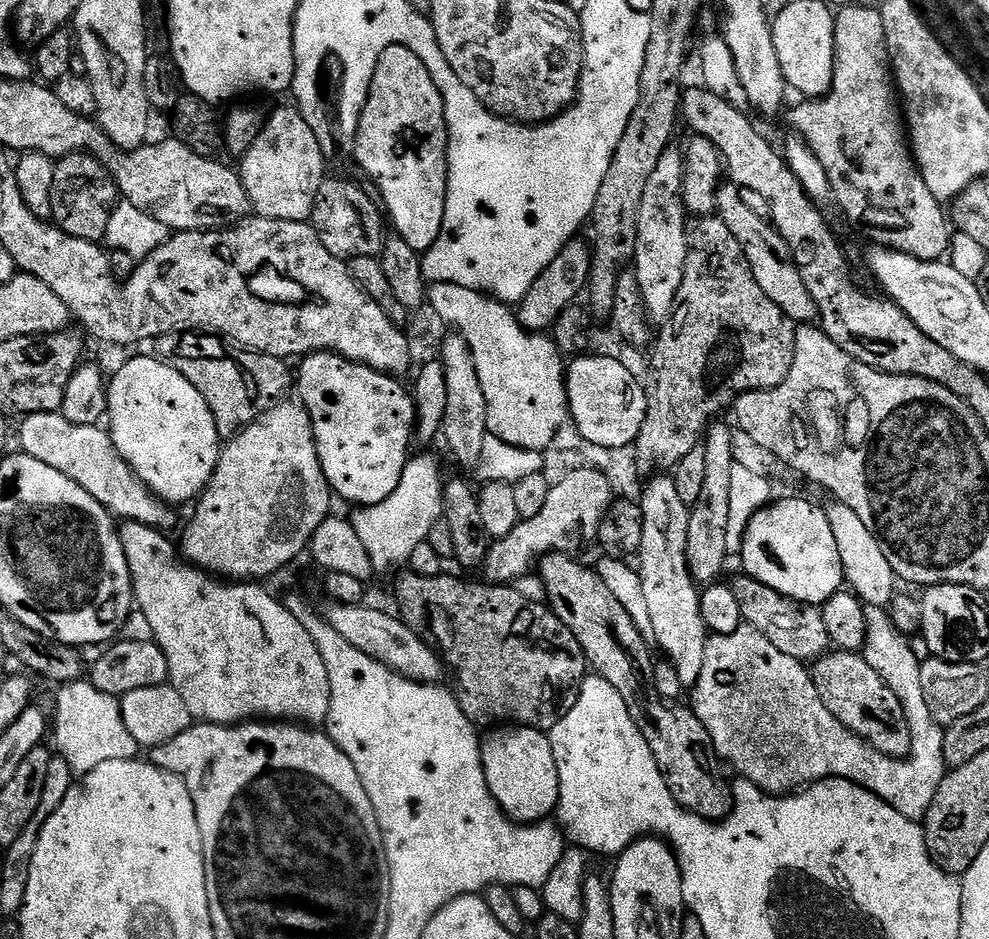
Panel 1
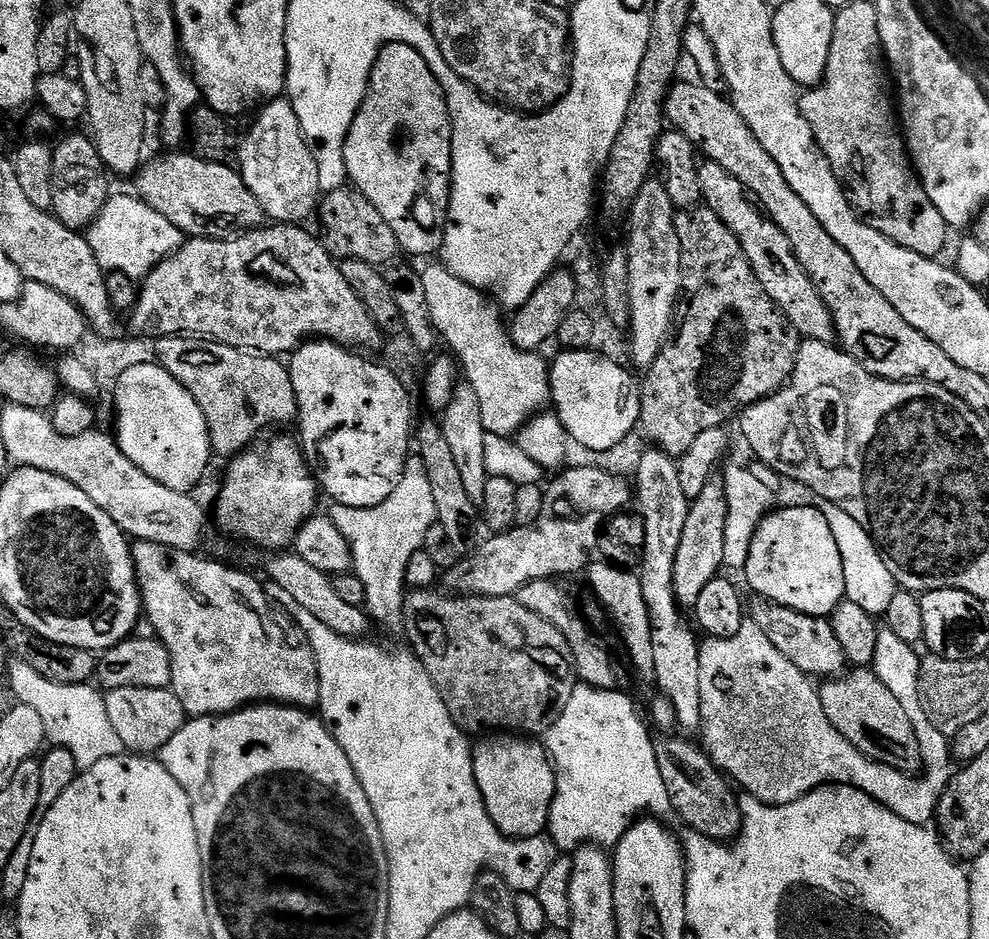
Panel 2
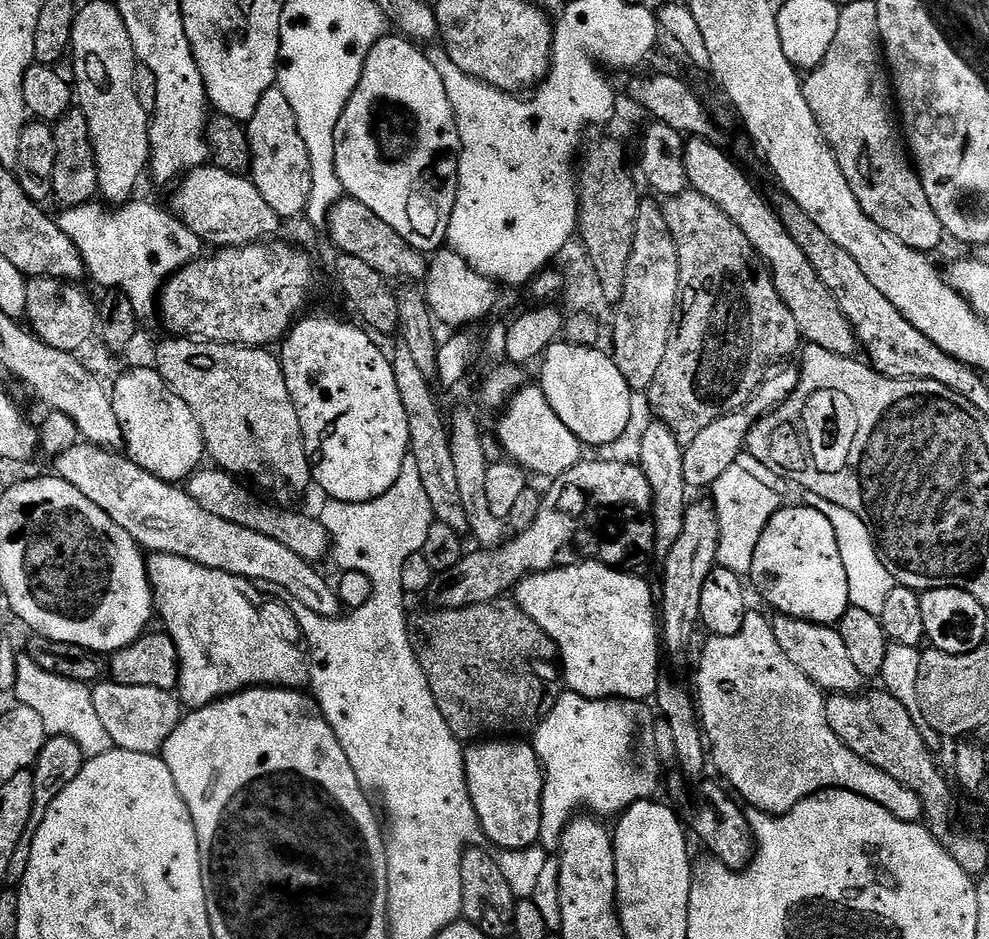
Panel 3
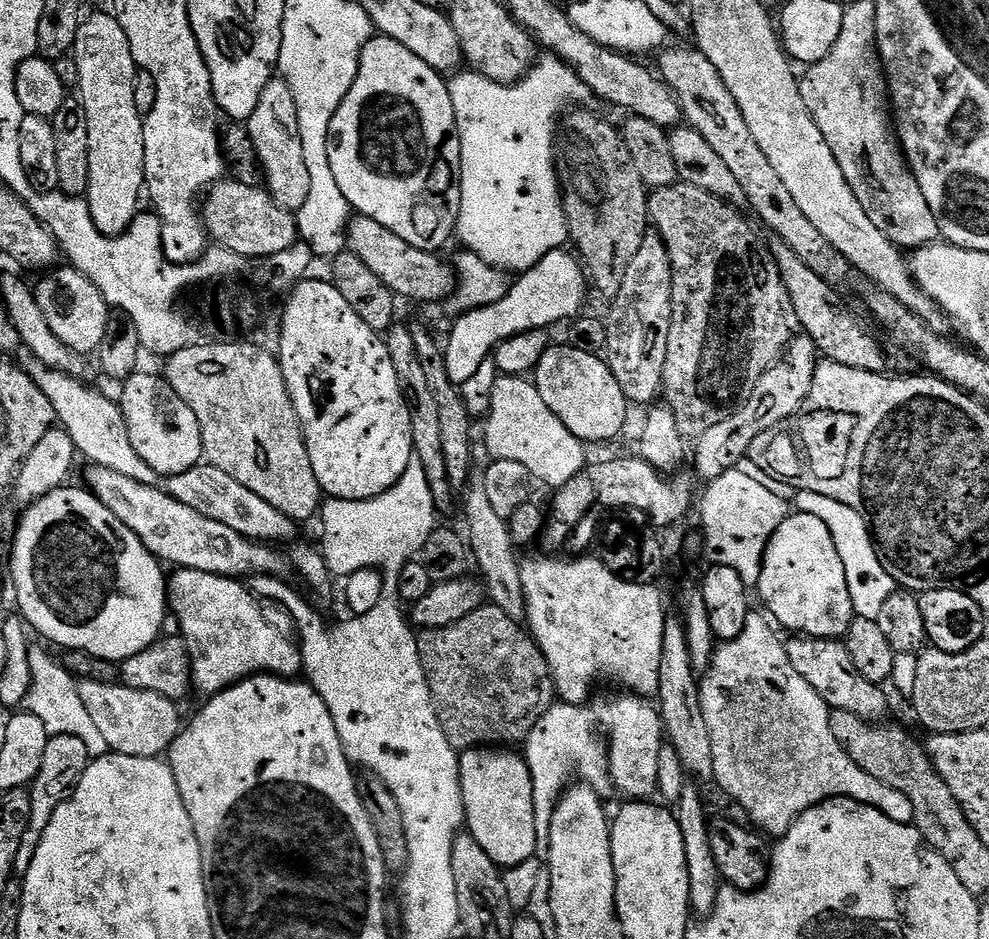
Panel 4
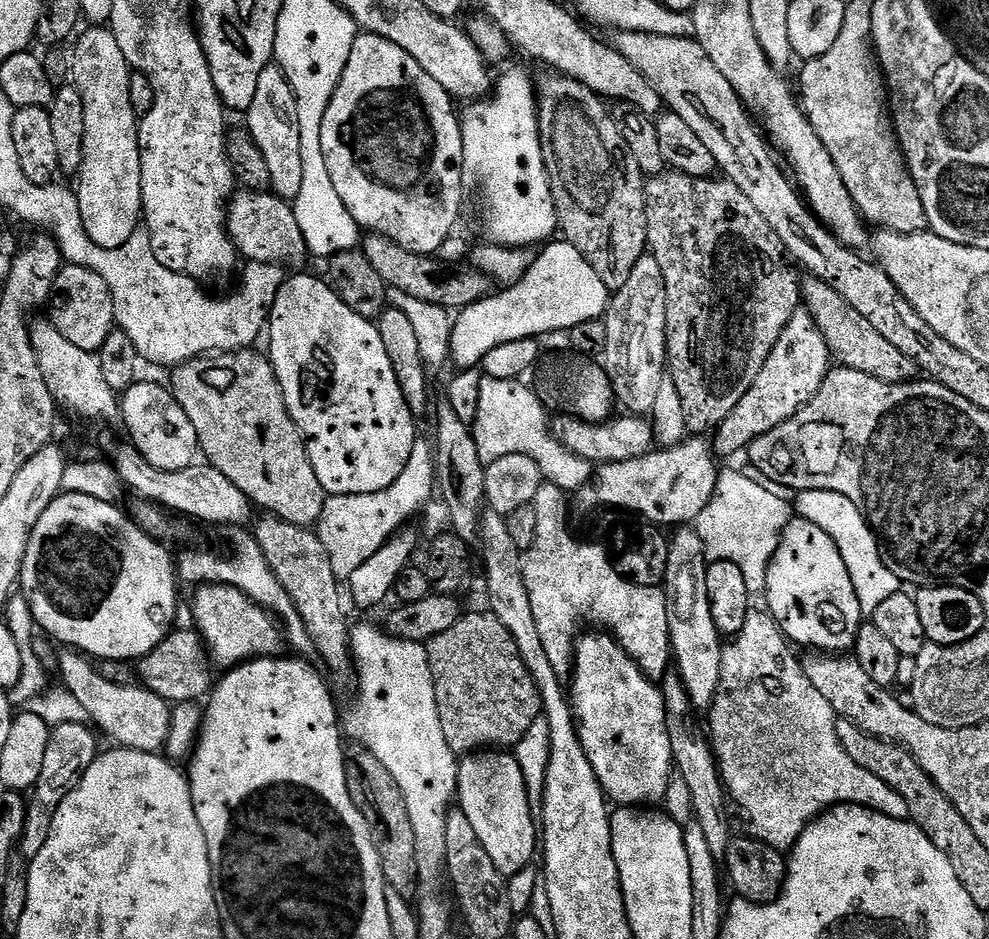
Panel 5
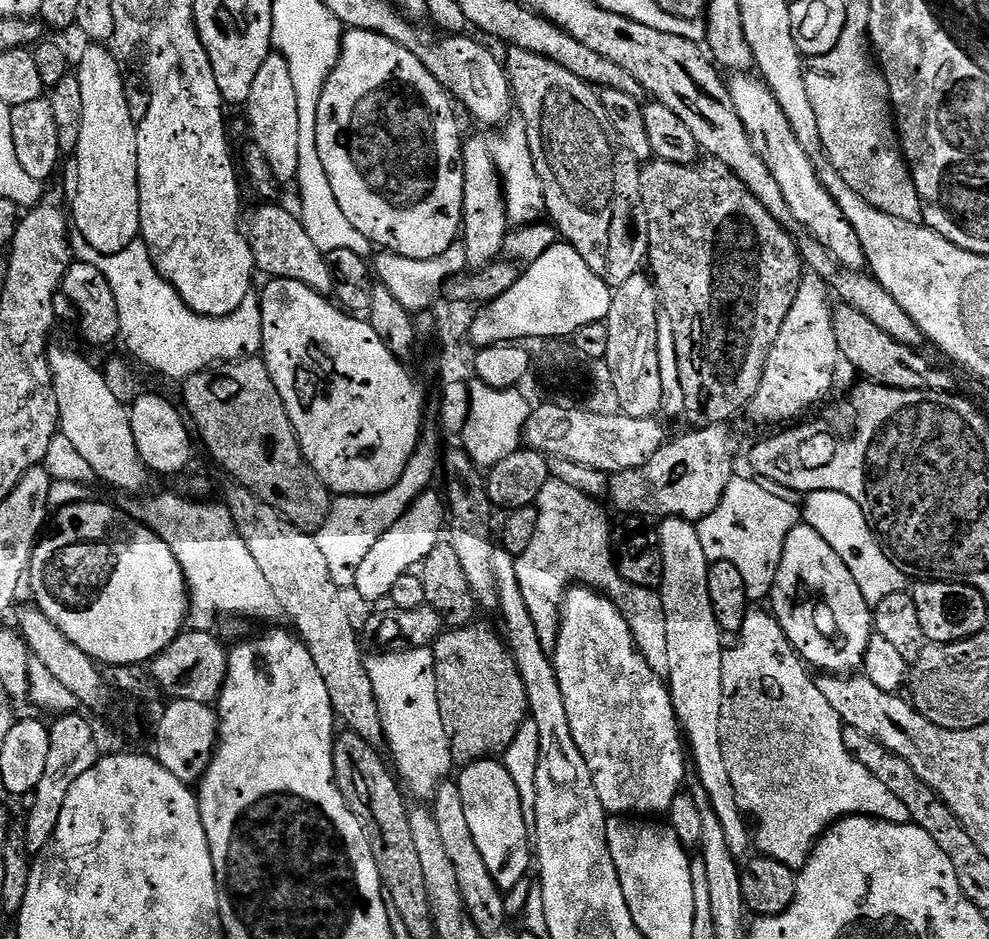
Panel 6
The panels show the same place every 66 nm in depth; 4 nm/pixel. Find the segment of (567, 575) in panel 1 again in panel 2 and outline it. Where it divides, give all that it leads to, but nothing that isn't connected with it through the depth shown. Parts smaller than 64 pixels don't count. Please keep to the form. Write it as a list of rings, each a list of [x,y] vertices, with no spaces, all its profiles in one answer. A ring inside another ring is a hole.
[[[664,734],[654,744],[654,762],[662,774],[662,782],[666,782],[666,794],[670,794],[672,812],[680,815],[685,829],[711,840],[735,841],[744,821],[737,793],[732,793],[733,785],[716,767],[713,757],[699,743],[691,742],[691,739],[680,734]]]

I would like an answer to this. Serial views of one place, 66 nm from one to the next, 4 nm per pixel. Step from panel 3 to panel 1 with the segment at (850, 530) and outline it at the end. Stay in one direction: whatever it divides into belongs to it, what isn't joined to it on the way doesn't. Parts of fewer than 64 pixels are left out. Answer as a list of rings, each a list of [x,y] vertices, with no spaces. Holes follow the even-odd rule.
[[[839,502],[827,505],[828,521],[834,530],[834,542],[838,542],[838,554],[844,567],[844,579],[847,587],[860,597],[865,605],[873,604],[879,608],[891,604],[893,596],[897,595],[898,577],[893,572],[890,562],[886,562],[886,554],[882,554],[882,546],[862,526],[862,518],[850,510],[850,506]]]

